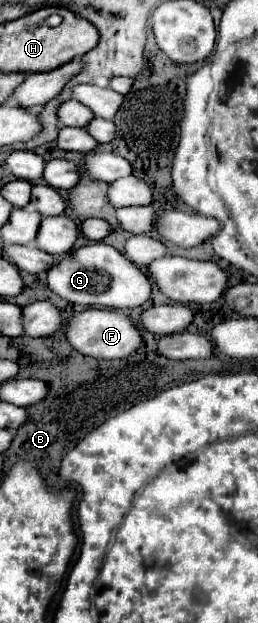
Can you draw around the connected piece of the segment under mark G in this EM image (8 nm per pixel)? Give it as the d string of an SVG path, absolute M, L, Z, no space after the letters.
M104 242L82 246L62 258L52 270L48 270L48 288L72 304L102 308L136 308L148 302L152 294L148 276L114 246Z

